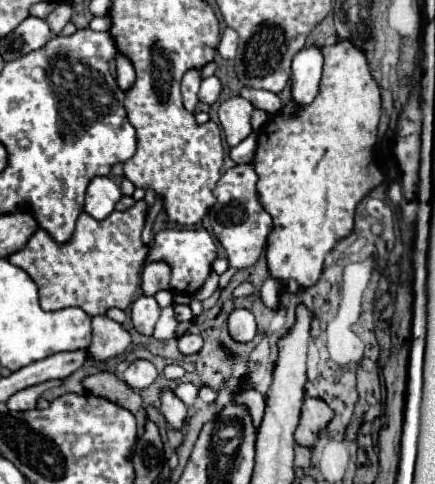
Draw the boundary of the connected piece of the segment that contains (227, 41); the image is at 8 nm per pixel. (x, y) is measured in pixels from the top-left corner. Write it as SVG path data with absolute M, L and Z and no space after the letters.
M226 28L218 46L218 52L222 58L232 60L236 56L236 46L238 46L238 32L234 28Z

